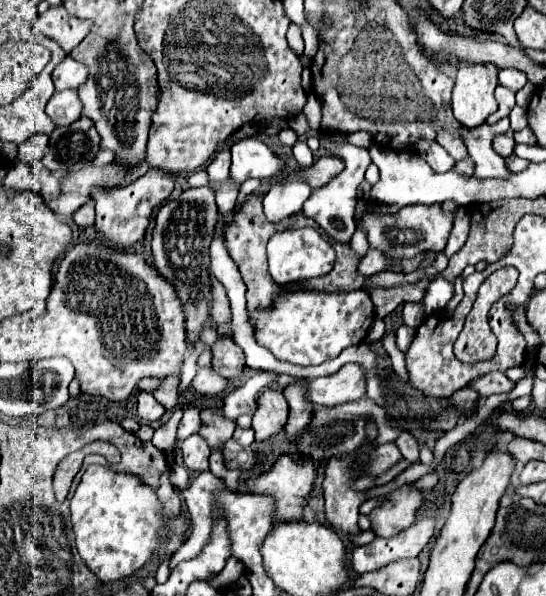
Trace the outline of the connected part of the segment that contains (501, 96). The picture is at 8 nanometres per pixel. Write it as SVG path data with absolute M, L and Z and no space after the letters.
M496 86L494 96L496 96L496 102L498 102L498 110L496 110L492 116L488 116L488 120L486 120L488 124L496 124L500 118L508 116L510 110L514 108L514 104L516 104L514 92L508 90L508 88L504 88L504 86Z

